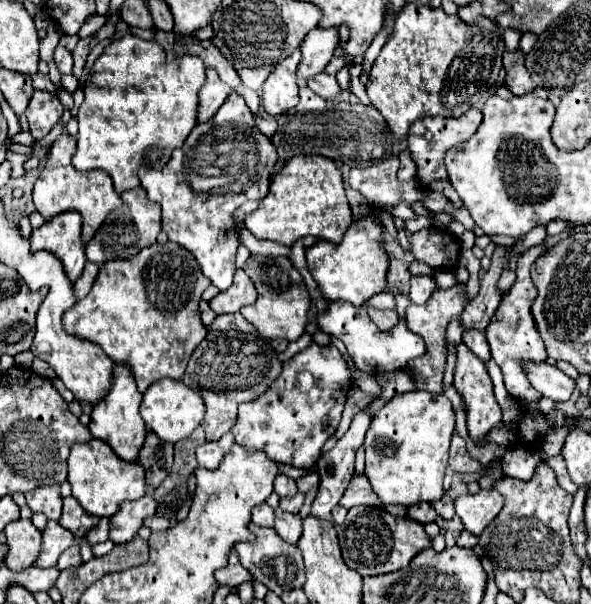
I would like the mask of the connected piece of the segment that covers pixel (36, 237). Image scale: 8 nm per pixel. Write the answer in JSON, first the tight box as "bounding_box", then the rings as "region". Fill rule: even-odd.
{"bounding_box":[30,211,86,281],"region":[[[66,211],[46,221],[42,227],[32,231],[30,243],[32,243],[32,251],[46,249],[54,253],[62,261],[70,281],[76,281],[82,275],[82,269],[86,265],[86,255],[82,245],[80,213]]]}

